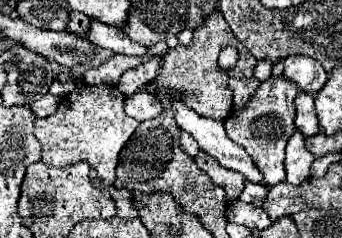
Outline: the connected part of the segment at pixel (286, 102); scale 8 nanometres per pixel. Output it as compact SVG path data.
M284 74L270 76L256 88L256 92L250 96L248 104L240 112L230 112L228 118L224 120L224 128L230 140L234 140L238 146L242 146L250 154L250 158L254 160L256 168L260 170L268 186L274 186L286 180L284 146L292 136L292 132L296 130L294 128L296 94L298 94L296 82L290 82Z

